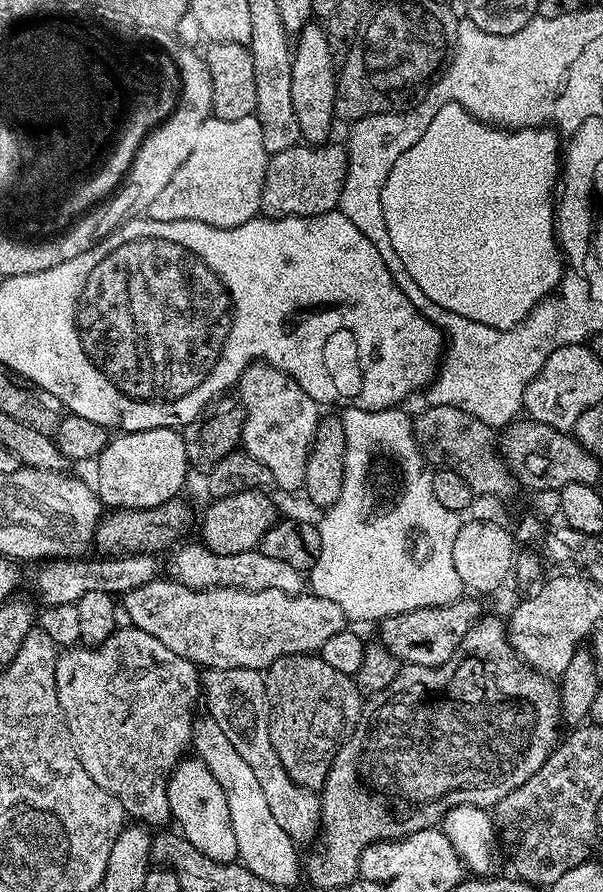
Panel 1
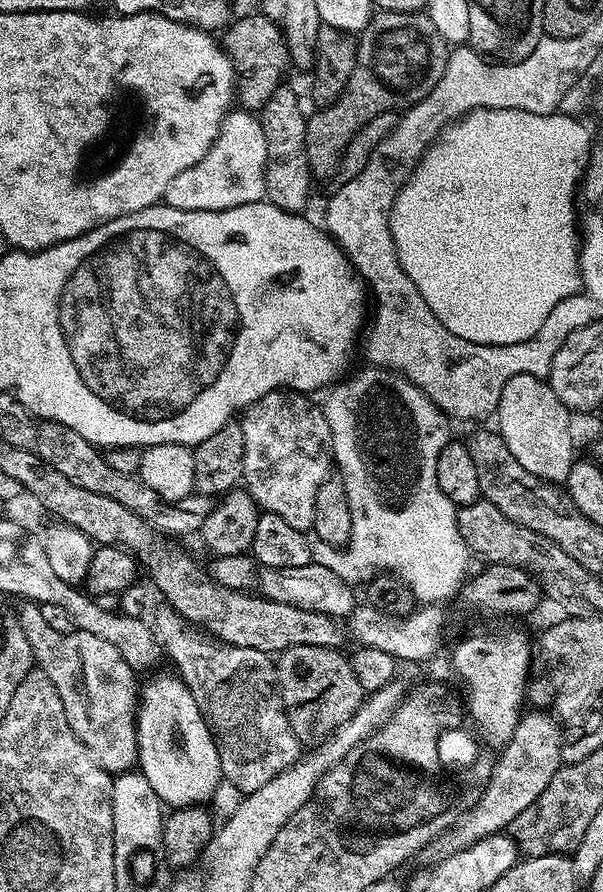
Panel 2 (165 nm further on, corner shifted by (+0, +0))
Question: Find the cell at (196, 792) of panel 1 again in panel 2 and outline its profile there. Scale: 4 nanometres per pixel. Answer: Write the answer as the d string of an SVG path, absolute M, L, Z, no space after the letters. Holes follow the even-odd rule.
M175 675L164 676L161 680L152 680L141 687L136 710L136 759L138 771L150 782L151 789L164 806L185 808L191 804L207 805L208 799L222 784L220 775L220 759L218 746L206 726L204 716L198 710L198 702L194 702L194 694L184 685L183 680Z

